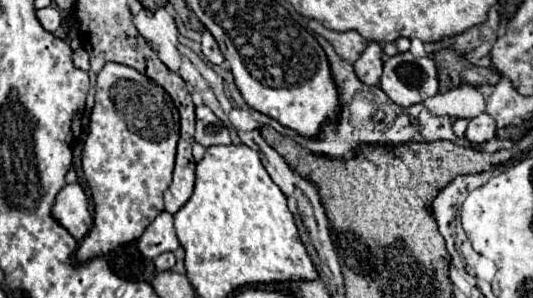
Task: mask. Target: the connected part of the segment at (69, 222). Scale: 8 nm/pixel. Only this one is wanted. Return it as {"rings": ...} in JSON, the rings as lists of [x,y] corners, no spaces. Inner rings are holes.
{"rings":[[[67,184],[59,194],[53,206],[53,216],[61,226],[69,230],[69,234],[81,242],[89,232],[93,218],[89,212],[89,200],[79,184]]]}

